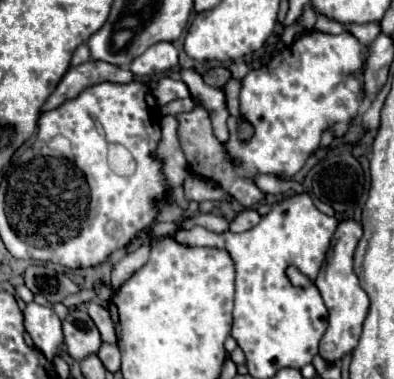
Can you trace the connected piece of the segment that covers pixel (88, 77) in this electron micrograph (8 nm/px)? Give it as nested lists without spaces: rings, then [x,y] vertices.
[[[85,62],[79,66],[73,66],[67,70],[67,74],[61,78],[55,92],[47,98],[47,102],[41,106],[41,114],[59,108],[63,102],[77,98],[83,90],[101,84],[101,82],[115,82],[115,84],[127,84],[135,76],[131,76],[129,70],[115,68],[113,64],[103,62]]]

